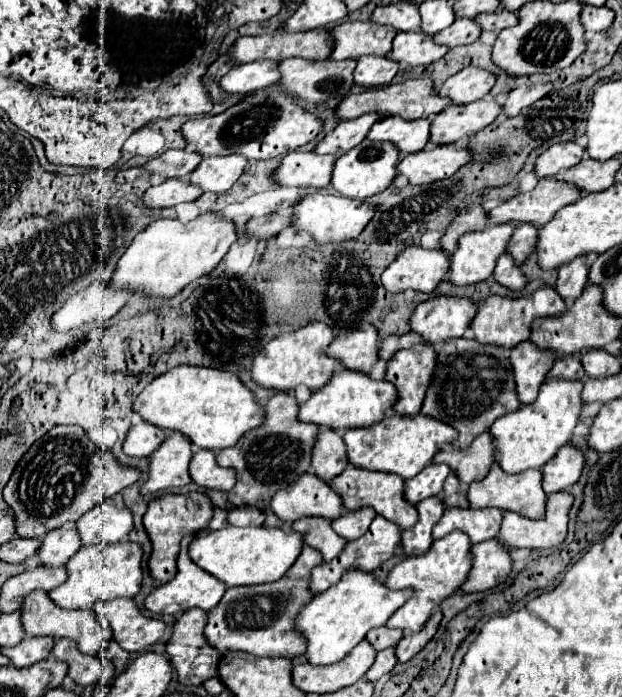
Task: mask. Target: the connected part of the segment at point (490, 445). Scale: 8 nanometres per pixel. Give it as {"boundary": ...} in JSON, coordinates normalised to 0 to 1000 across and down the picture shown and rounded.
{"boundary":[[[781,618],[749,644],[714,644],[698,656],[698,664],[717,664],[743,693],[759,693],[778,687],[788,667],[794,664],[797,633],[791,621]]]}

